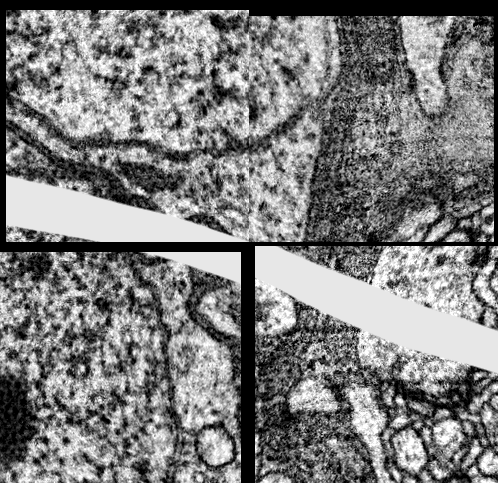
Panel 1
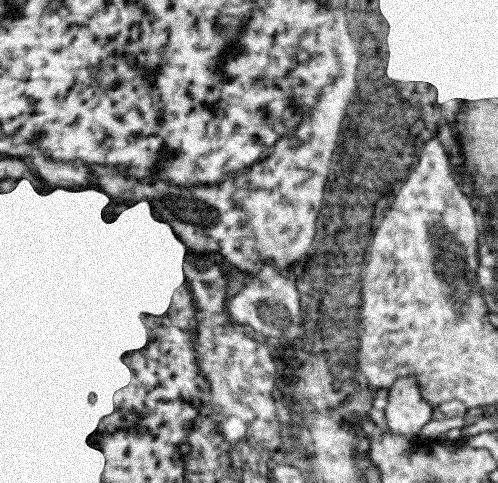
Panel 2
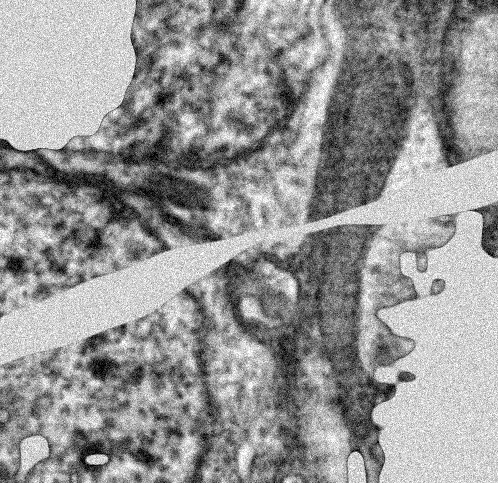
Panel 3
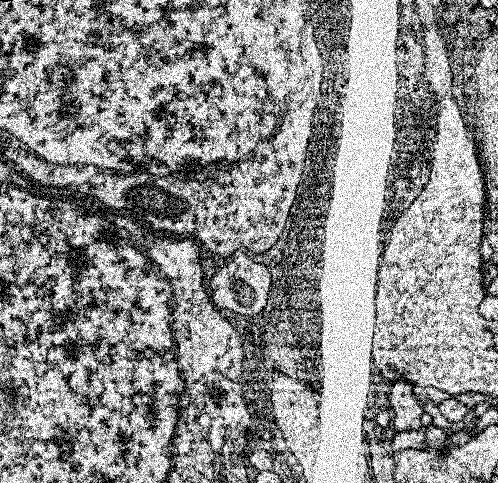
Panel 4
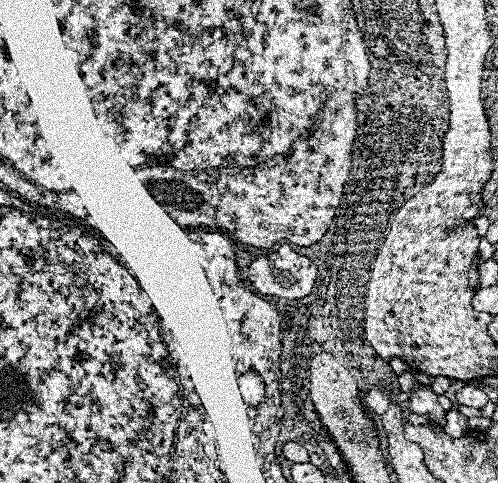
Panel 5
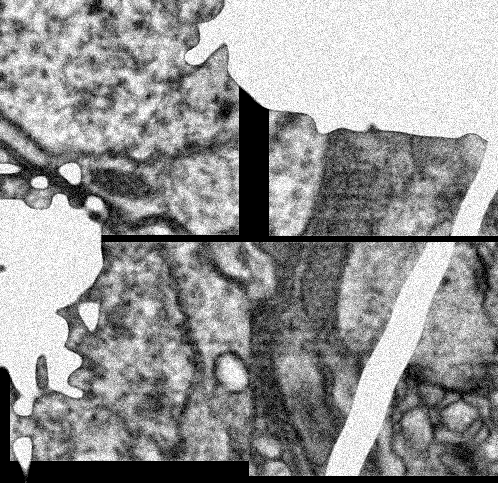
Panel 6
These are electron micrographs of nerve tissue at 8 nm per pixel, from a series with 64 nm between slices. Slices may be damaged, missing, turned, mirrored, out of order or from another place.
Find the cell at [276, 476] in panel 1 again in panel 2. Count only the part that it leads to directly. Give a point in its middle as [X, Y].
[287, 477]

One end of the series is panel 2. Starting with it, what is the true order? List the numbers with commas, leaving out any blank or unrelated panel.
2, 3, 4, 5, 6, 1

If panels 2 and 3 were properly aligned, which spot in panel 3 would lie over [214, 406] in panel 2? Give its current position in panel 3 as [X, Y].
[227, 435]

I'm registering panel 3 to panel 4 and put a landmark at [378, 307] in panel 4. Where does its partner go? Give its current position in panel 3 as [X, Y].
[360, 308]

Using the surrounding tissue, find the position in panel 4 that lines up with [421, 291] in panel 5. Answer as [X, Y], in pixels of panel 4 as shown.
[427, 301]

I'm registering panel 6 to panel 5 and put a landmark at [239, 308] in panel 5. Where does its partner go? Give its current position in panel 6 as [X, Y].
[215, 294]

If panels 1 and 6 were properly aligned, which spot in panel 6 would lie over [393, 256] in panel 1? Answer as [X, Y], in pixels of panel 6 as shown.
[366, 260]

